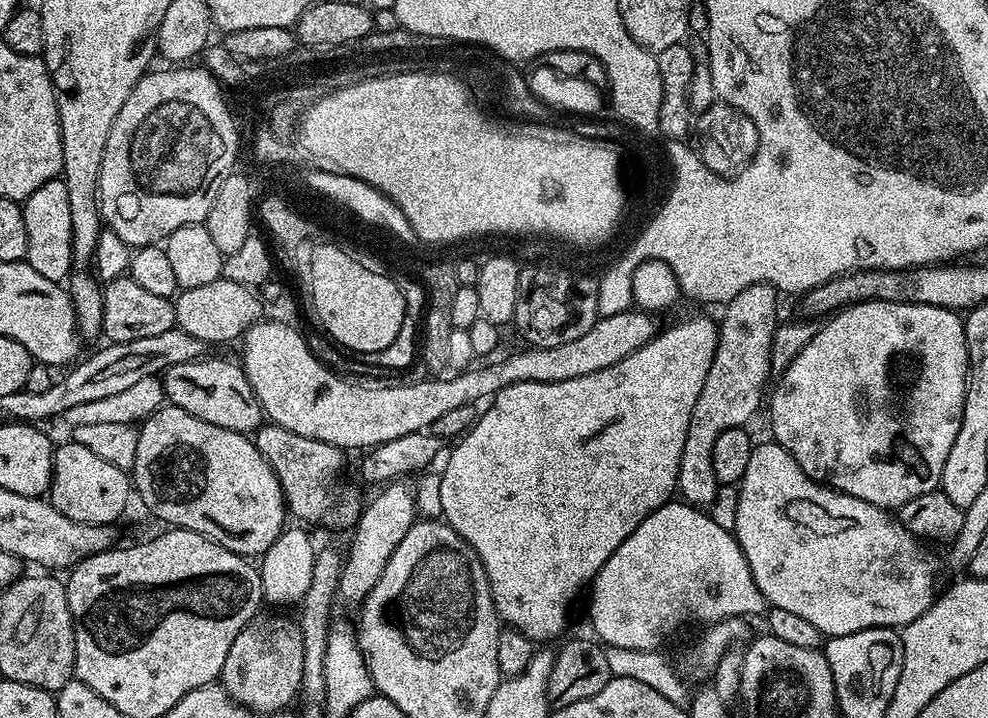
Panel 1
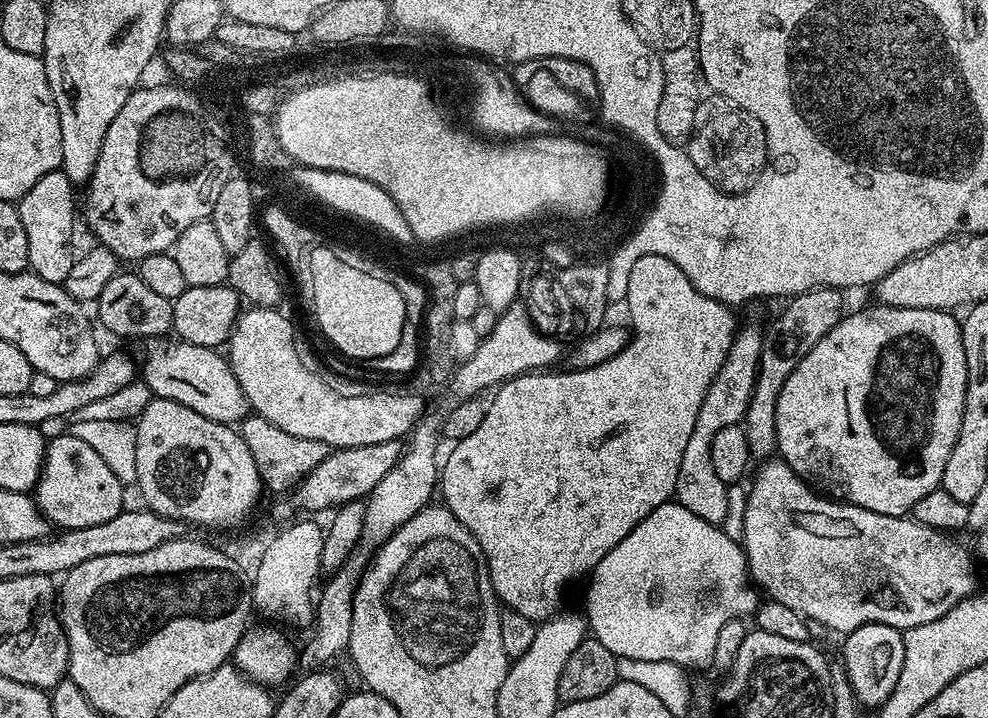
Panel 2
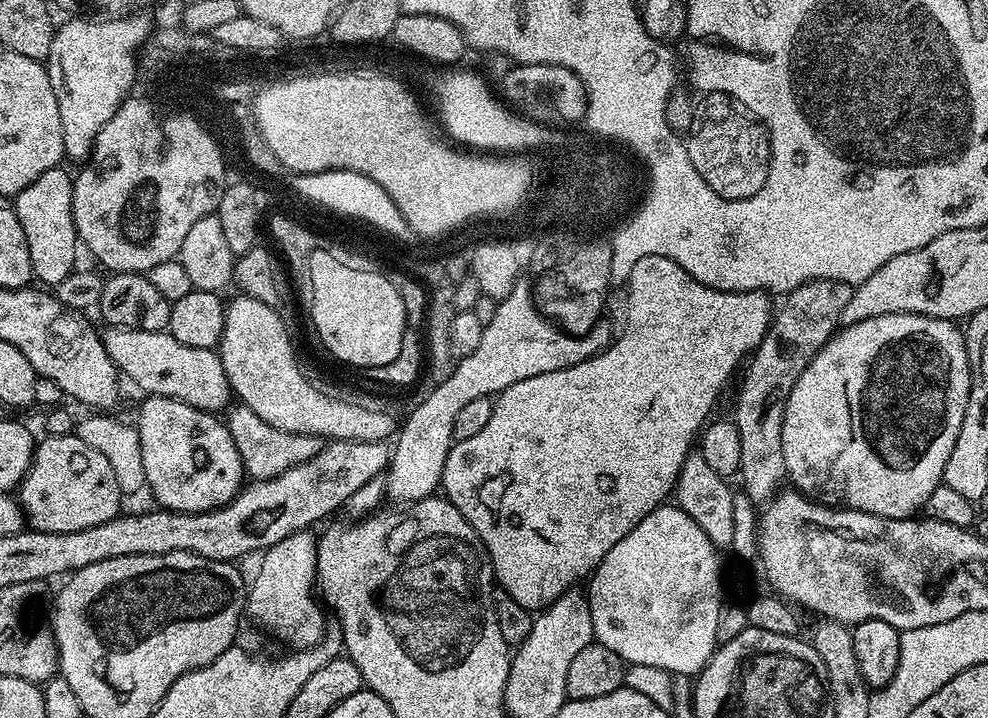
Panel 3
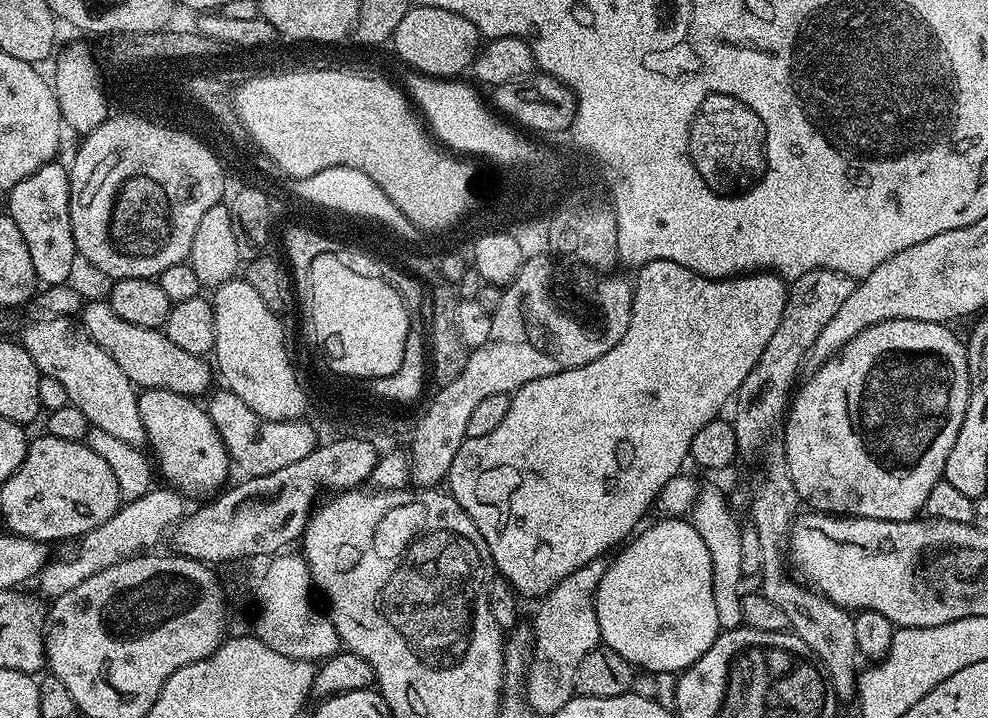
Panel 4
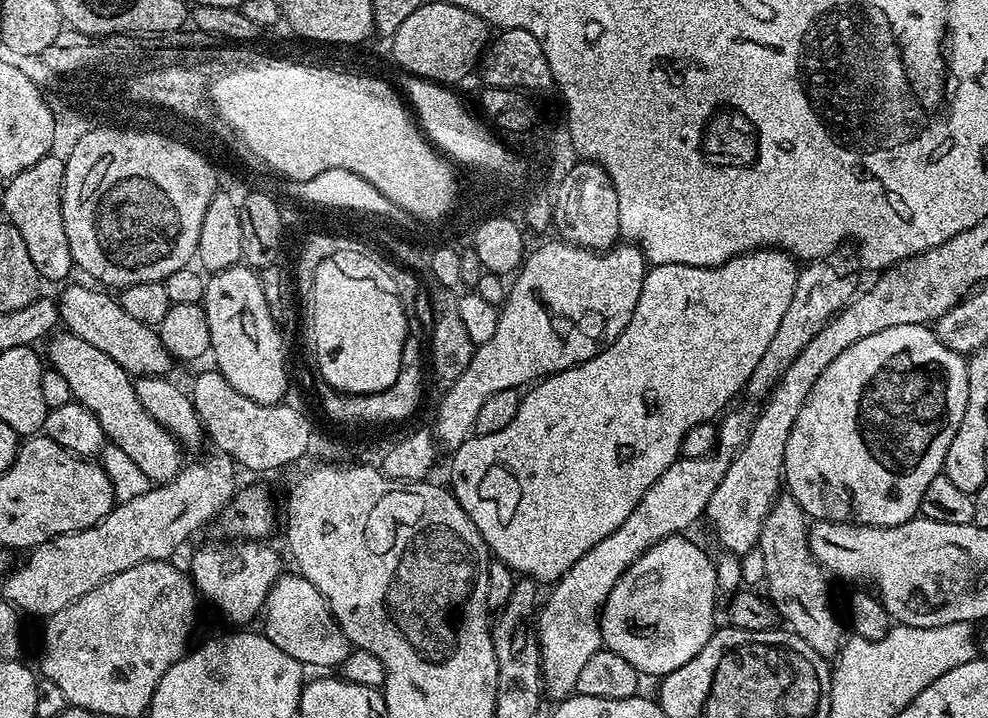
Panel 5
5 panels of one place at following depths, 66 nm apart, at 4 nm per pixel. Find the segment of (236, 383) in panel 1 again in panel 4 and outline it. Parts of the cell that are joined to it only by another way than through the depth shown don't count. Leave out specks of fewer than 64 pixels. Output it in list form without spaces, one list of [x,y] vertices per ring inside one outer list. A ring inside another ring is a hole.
[[[107,299],[92,300],[89,304],[87,301],[78,320],[88,337],[102,346],[102,350],[106,350],[106,354],[110,354],[114,362],[118,362],[122,374],[126,374],[128,381],[137,389],[165,388],[174,390],[174,394],[200,398],[200,395],[203,397],[213,387],[214,368],[205,357],[189,354],[179,346],[174,346],[174,342],[170,342],[168,335],[161,329],[134,326],[118,318]]]

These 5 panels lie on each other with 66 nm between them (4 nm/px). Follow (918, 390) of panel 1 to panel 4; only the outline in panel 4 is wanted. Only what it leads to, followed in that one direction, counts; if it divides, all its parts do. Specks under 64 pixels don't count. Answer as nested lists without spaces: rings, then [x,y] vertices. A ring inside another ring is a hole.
[[[891,320],[890,322],[878,322],[878,326],[870,326],[866,330],[862,330],[862,334],[858,334],[854,338],[850,338],[850,342],[846,342],[846,346],[842,346],[842,350],[838,354],[834,354],[826,363],[807,377],[808,381],[801,383],[795,389],[794,395],[790,400],[790,407],[786,413],[786,419],[782,424],[782,439],[784,441],[784,460],[788,463],[790,470],[790,478],[794,482],[794,490],[800,495],[801,501],[813,512],[823,512],[830,516],[857,516],[858,518],[878,518],[879,520],[914,520],[917,519],[924,511],[924,503],[930,490],[934,490],[934,486],[941,480],[946,466],[946,457],[950,454],[950,449],[954,446],[954,438],[958,438],[958,430],[962,426],[962,418],[966,414],[966,406],[968,405],[968,353],[966,344],[963,339],[960,340],[951,332],[948,324],[935,324],[934,322],[918,322],[917,320]]]

